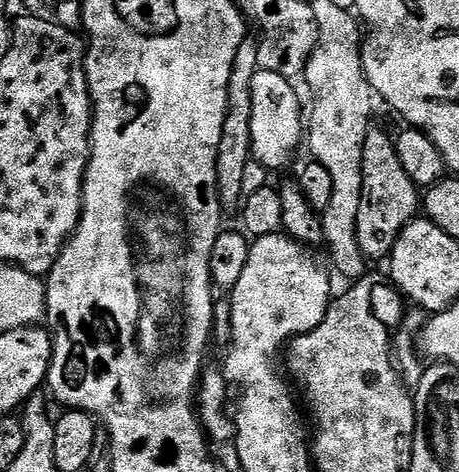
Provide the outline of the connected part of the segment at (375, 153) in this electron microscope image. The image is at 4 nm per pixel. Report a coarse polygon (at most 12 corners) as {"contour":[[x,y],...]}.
{"contour":[[394,138],[362,149],[358,245],[388,258],[422,205]]}

